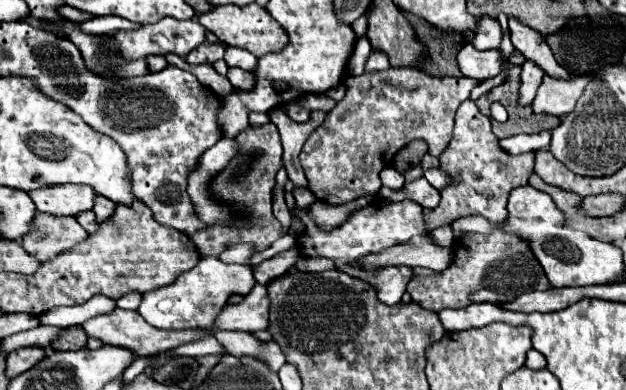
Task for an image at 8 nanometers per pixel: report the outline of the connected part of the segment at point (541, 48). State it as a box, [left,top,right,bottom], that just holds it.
[508,17,570,77]

